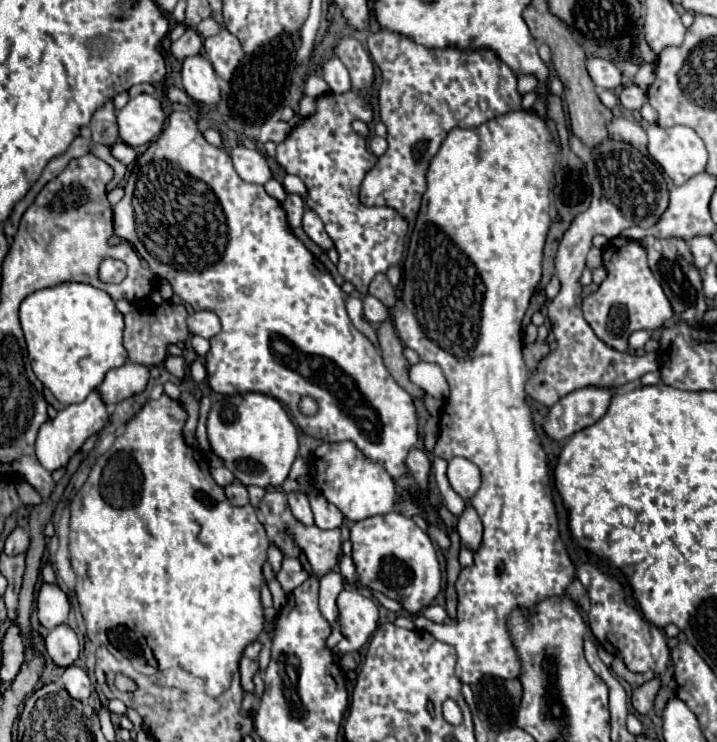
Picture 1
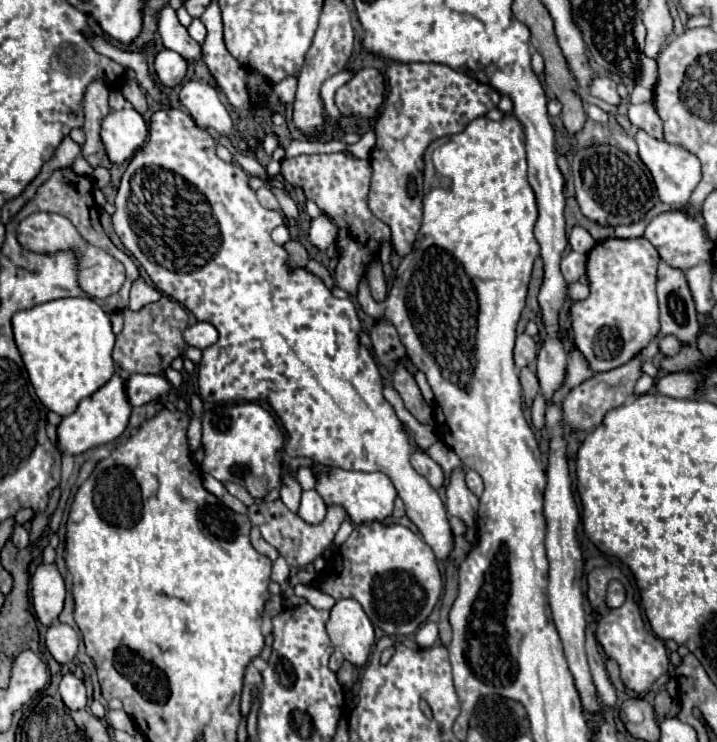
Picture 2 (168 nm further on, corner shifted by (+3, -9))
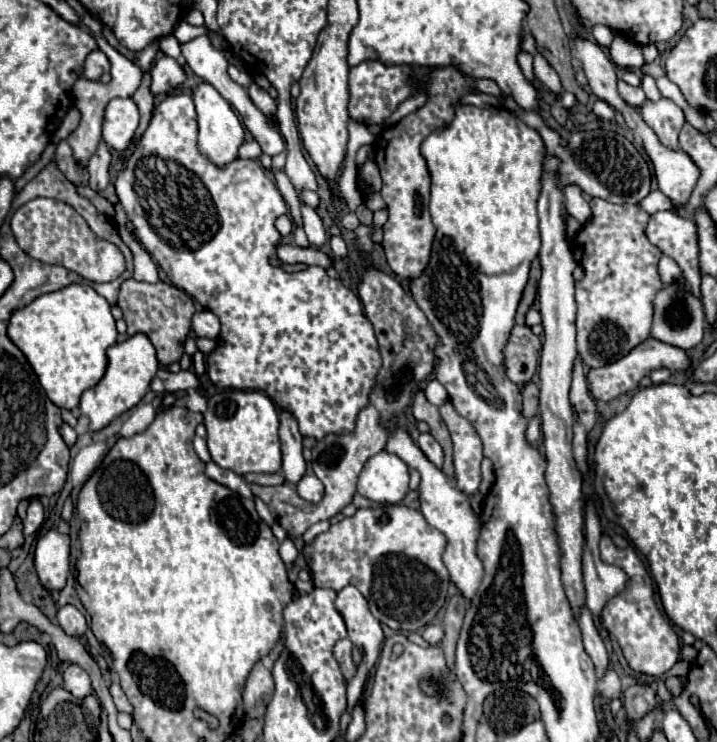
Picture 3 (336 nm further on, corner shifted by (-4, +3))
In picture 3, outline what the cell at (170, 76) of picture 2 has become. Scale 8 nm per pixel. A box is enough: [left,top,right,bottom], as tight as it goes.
[151,56,185,94]

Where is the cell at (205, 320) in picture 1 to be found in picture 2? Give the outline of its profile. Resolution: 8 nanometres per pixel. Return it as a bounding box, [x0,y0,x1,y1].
[184,322,218,350]

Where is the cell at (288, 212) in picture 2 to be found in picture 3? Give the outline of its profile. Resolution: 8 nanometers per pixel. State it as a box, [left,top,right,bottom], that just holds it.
[301,204,327,246]

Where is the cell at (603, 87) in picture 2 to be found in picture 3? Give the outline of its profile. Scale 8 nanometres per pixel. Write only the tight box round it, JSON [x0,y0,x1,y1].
[617,80,645,106]

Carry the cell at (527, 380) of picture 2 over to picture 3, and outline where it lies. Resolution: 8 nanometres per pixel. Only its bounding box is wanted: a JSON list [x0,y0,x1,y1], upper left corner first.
[523,382,539,420]

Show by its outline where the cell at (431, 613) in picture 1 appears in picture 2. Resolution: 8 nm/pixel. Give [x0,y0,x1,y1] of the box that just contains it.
[416,622,438,648]

